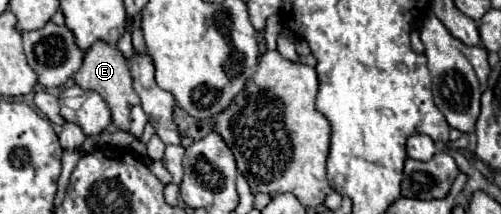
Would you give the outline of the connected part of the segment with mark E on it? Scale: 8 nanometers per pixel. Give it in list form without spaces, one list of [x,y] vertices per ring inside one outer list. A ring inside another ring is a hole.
[[[93,44],[93,48],[83,58],[79,72],[75,74],[75,84],[85,90],[97,92],[111,110],[111,124],[117,130],[129,132],[129,114],[131,114],[131,108],[139,104],[139,100],[137,100],[137,92],[133,90],[133,78],[129,72],[129,64],[117,48],[109,44]]]

